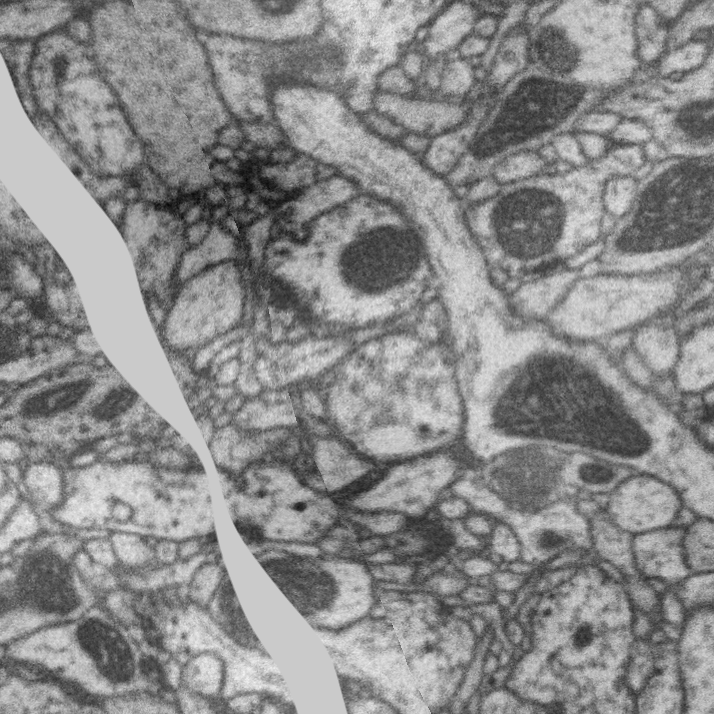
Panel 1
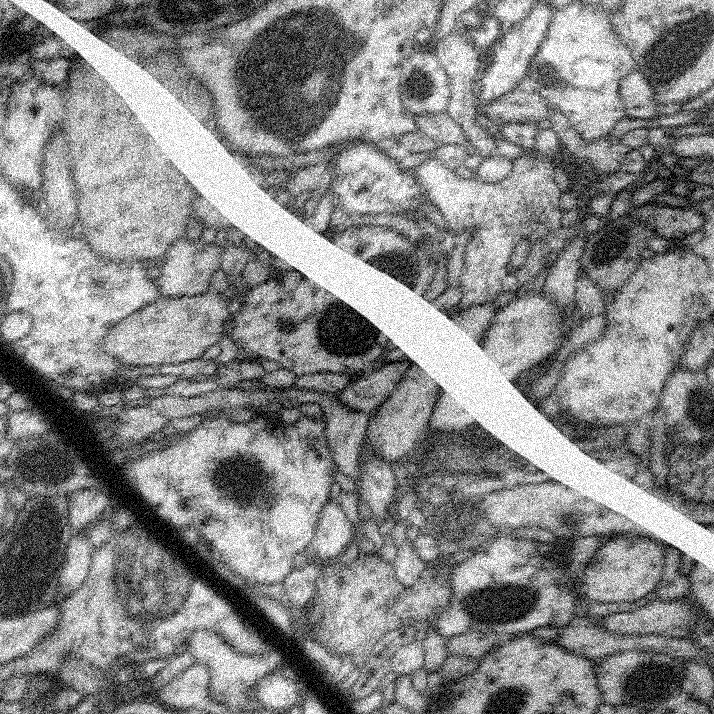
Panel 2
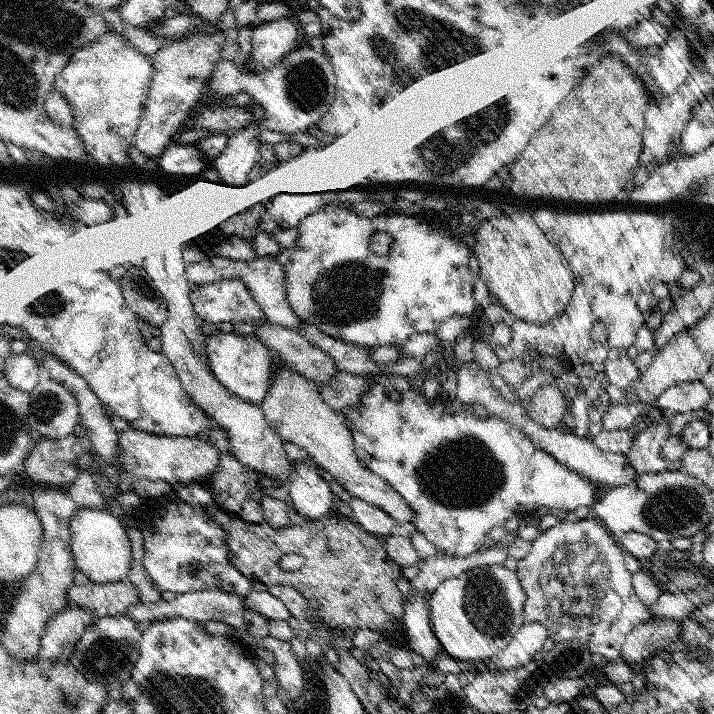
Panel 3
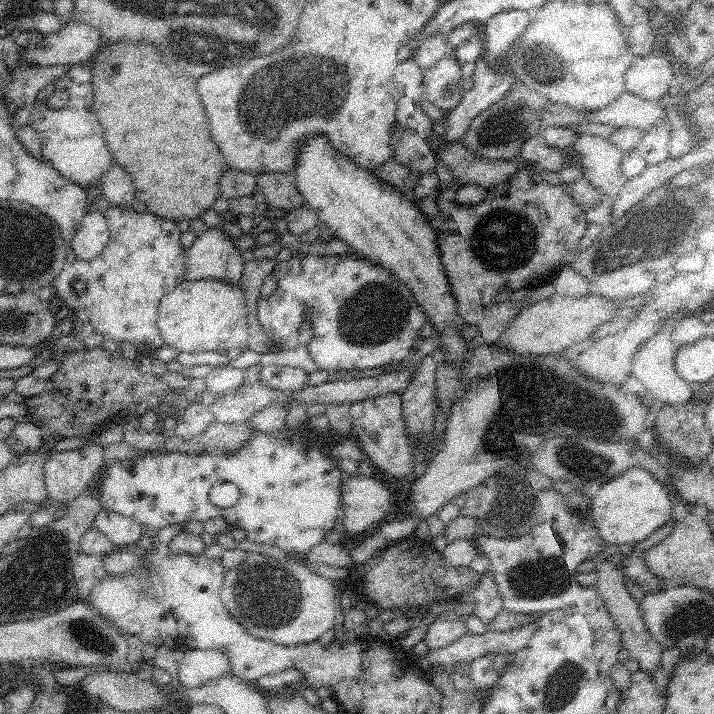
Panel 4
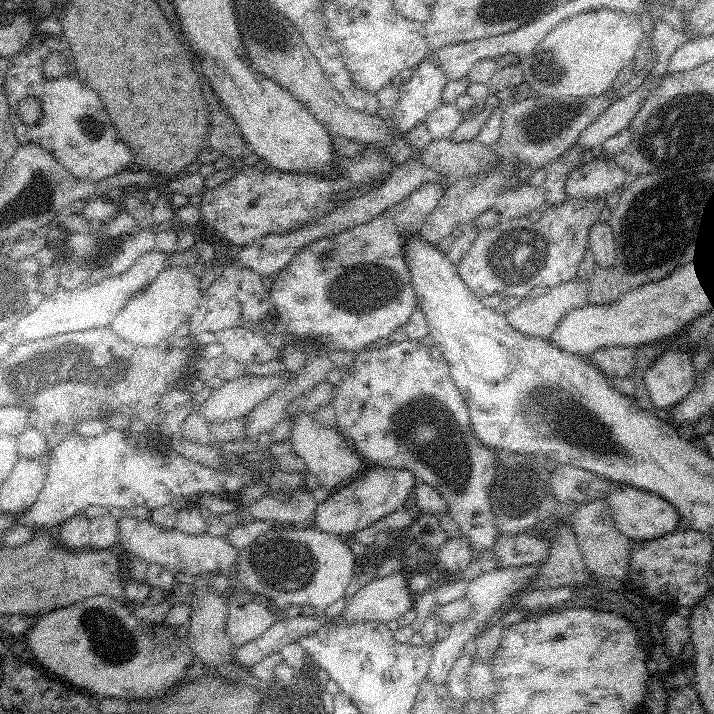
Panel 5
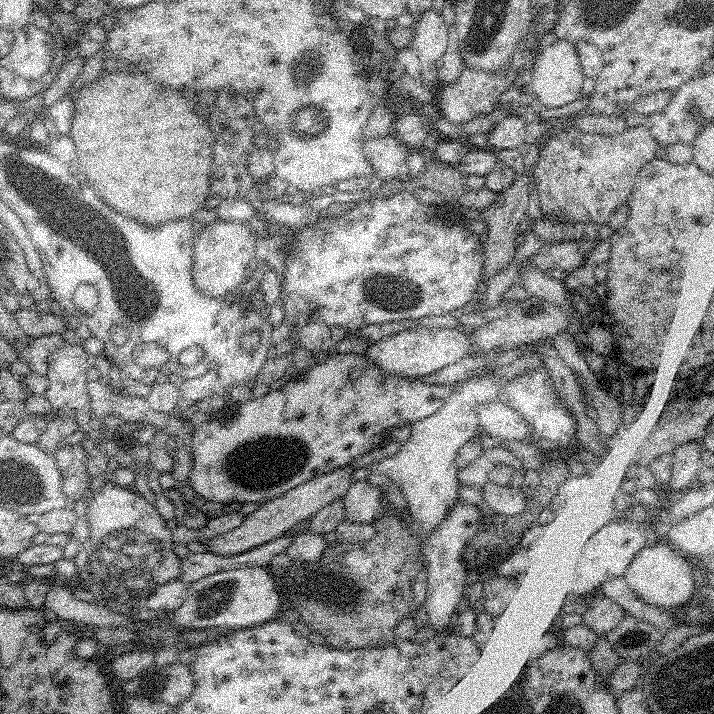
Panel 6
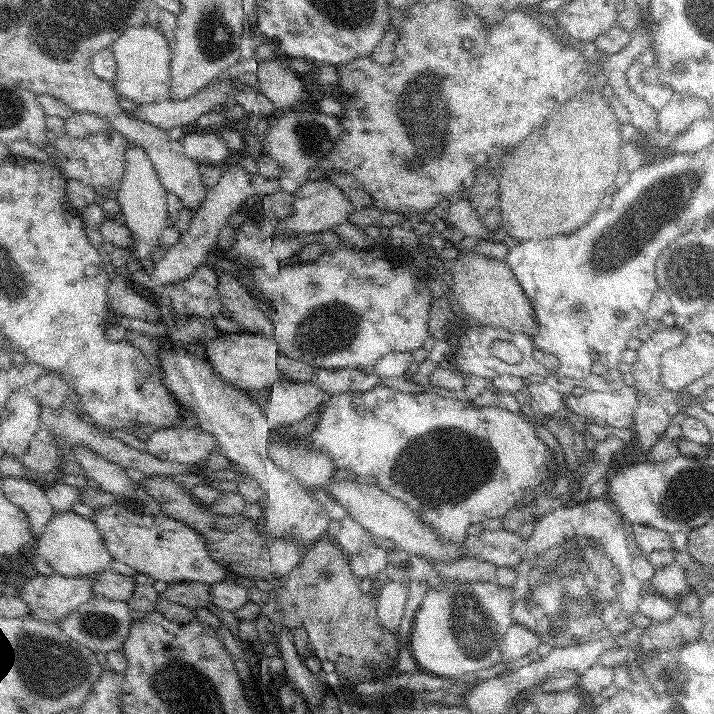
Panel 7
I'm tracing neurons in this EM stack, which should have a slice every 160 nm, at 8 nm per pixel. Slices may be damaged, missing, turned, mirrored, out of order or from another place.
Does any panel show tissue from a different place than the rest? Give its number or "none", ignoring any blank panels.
none

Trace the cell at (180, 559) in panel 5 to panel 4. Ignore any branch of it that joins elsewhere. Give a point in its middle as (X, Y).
(122, 532)

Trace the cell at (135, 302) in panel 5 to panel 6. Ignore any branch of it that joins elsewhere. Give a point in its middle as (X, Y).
(221, 255)

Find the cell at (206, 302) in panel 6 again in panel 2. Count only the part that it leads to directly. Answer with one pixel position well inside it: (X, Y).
(78, 300)

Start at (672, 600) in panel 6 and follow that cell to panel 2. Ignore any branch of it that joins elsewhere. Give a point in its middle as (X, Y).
(630, 568)

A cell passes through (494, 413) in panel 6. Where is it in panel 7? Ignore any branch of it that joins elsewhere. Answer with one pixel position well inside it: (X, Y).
(188, 446)

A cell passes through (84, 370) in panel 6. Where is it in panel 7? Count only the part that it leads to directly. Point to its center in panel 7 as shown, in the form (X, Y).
(656, 406)

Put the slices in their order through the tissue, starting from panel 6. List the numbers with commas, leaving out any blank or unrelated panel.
6, 7, 3, 2, 4, 1, 5

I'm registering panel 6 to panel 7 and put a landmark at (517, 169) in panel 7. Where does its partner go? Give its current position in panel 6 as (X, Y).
(190, 127)

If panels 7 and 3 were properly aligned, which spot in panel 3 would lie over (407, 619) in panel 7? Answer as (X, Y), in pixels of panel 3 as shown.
(434, 605)

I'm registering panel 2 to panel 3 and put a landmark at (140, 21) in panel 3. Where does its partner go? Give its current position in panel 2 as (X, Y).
(549, 13)

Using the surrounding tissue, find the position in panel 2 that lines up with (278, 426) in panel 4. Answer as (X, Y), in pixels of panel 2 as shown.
(256, 426)

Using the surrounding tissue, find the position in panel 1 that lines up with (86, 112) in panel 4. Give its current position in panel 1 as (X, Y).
(92, 81)

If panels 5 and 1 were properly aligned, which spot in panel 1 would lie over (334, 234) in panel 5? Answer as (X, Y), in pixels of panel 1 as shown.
(349, 200)

